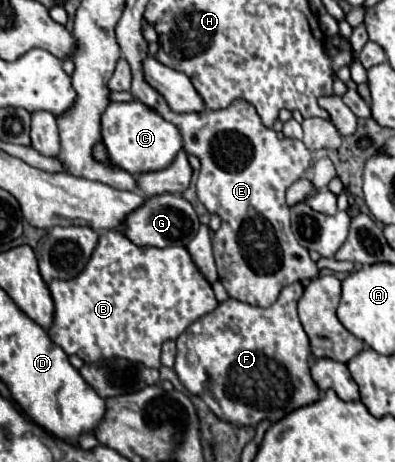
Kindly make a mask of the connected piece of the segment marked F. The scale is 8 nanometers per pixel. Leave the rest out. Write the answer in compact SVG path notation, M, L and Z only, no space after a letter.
M303 283L287 285L279 293L277 301L269 307L253 307L235 299L227 299L219 303L215 311L191 323L175 339L177 355L173 369L179 381L189 393L199 395L221 421L233 423L235 427L257 427L261 421L277 423L291 411L311 405L319 399L319 389L309 373L309 337L297 317L297 301L301 299L303 291Z

